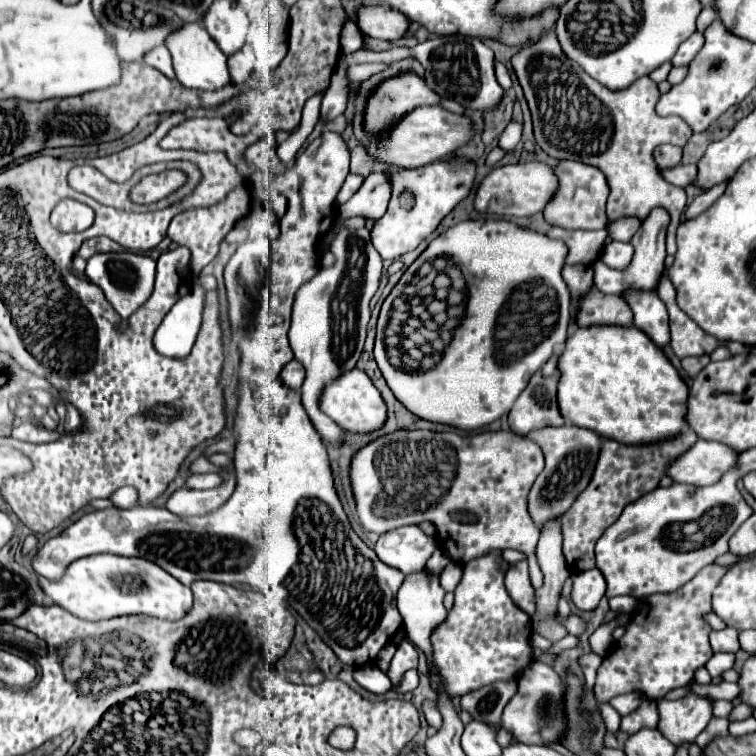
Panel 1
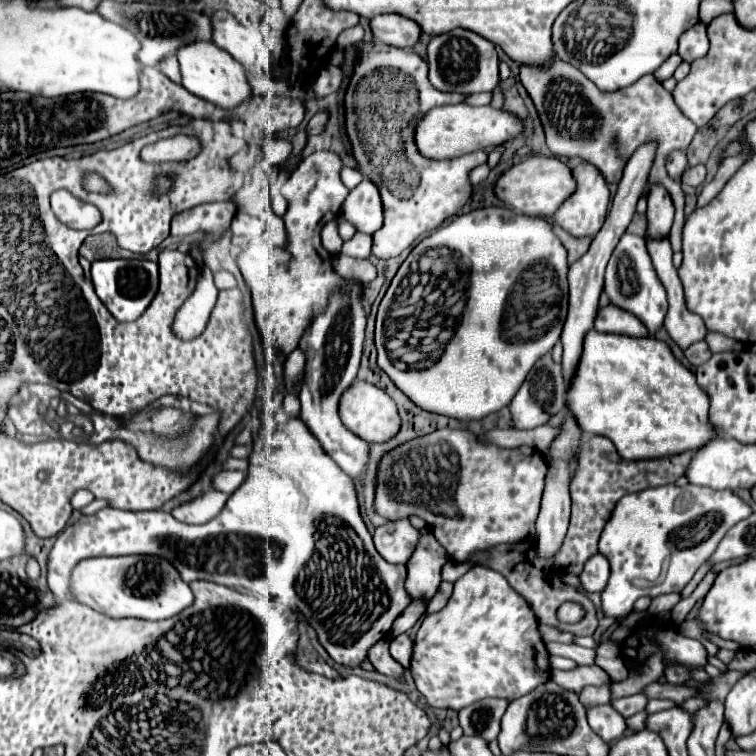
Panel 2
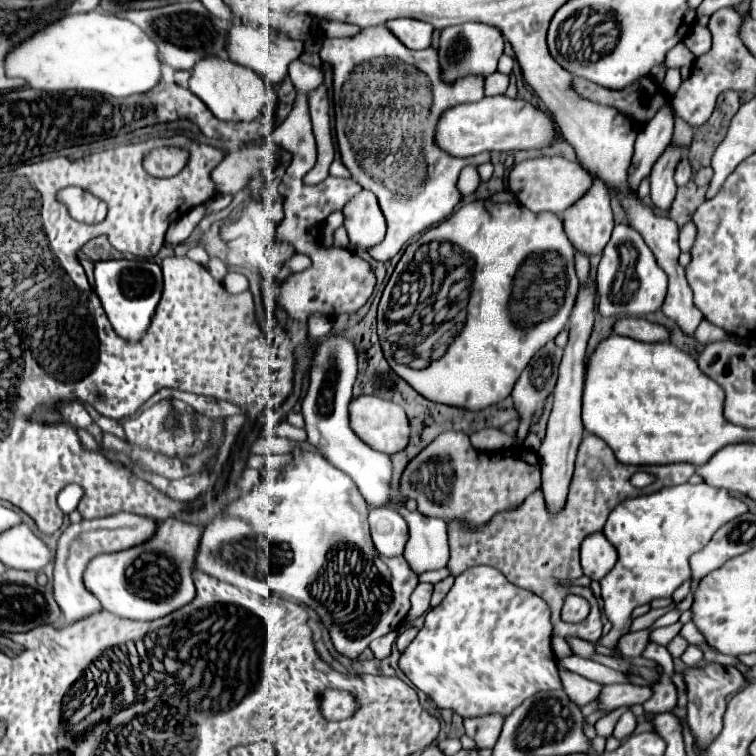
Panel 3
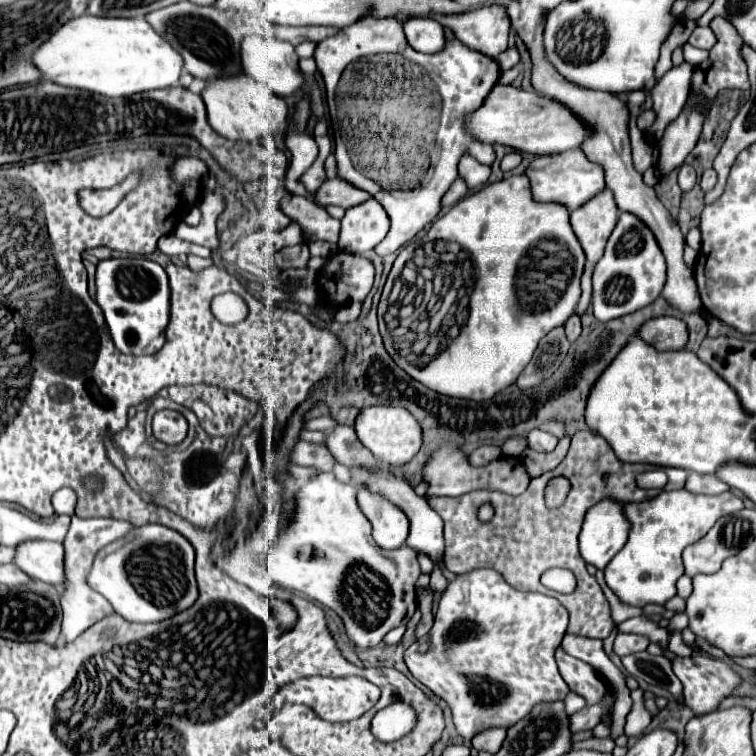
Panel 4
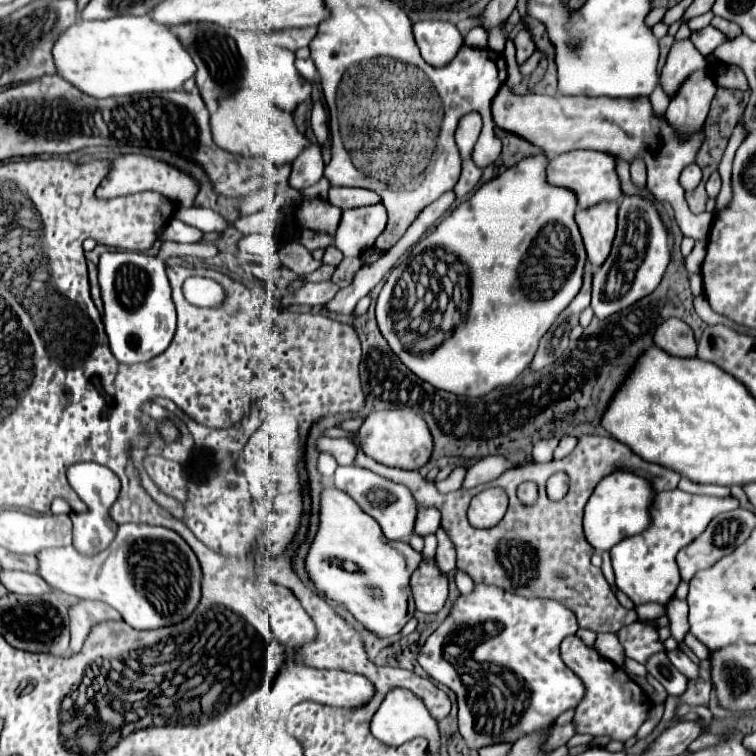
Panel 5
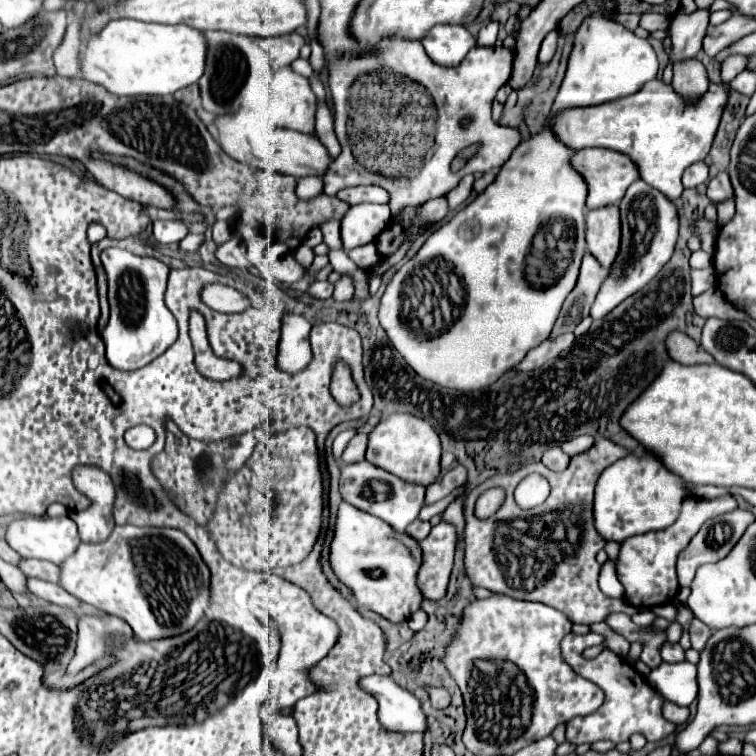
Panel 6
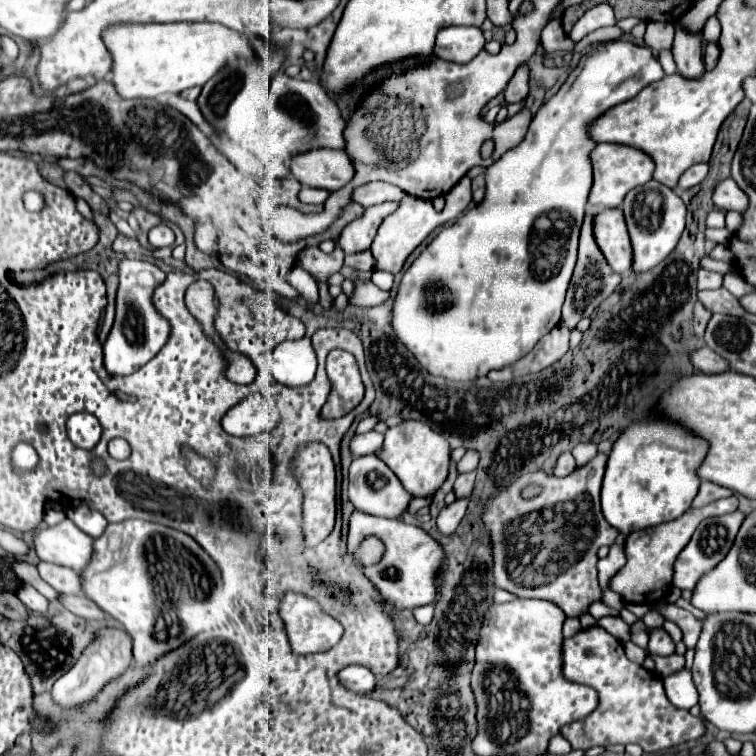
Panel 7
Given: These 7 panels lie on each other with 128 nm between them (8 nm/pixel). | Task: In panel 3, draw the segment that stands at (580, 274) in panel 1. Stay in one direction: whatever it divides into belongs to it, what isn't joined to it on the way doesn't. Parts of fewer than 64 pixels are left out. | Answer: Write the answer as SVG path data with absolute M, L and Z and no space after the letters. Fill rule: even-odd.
M664 106L640 132L634 144L634 156L628 170L628 188L634 194L644 178L650 176L652 166L668 148L674 132L672 106ZM588 276L586 284L580 286L574 310L570 314L568 322L568 344L564 346L564 356L560 362L560 374L558 374L558 384L554 388L554 408L548 418L548 432L546 438L542 440L538 448L538 458L542 460L542 494L546 502L546 510L554 516L558 514L568 498L568 486L572 480L574 472L574 460L578 446L584 438L584 426L580 420L580 404L582 404L582 384L584 384L584 374L586 374L586 344L594 326L594 316L596 316L596 282Z

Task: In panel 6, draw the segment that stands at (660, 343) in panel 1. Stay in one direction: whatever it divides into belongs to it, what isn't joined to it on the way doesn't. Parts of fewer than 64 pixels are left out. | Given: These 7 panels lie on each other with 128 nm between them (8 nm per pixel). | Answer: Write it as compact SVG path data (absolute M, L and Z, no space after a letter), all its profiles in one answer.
M636 180L626 190L626 196L620 202L620 220L622 220L622 240L618 256L608 272L608 278L602 282L598 296L592 304L590 316L604 318L620 302L640 292L670 260L676 238L678 238L678 214L672 202L668 202L662 192L648 186L644 180Z

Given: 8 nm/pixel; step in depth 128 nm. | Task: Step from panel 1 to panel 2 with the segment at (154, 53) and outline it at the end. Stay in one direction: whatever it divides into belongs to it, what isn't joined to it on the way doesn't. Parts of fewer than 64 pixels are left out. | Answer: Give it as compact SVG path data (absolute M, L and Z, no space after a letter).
M166 56L160 60L158 64L160 72L164 72L172 82L180 82L180 68L178 68L178 60L174 56Z

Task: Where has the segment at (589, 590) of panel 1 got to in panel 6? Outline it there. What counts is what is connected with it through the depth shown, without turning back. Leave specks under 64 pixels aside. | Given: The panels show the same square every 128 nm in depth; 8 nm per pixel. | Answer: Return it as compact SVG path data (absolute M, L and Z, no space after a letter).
M652 454L644 456L626 456L612 466L608 466L596 484L594 492L594 526L596 532L606 540L622 542L636 534L646 534L652 530L666 528L674 524L680 514L680 506L684 500L686 490L682 480L668 472L664 464L658 462Z

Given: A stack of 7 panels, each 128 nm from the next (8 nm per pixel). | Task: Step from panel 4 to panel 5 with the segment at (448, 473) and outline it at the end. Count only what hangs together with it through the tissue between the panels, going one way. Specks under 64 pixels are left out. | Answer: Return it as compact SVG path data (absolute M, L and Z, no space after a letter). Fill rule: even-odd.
M456 468L446 480L436 482L436 488L438 488L442 494L460 490L460 488L462 488L462 482L464 482L464 476L466 476L466 470L464 470L464 468ZM530 482L520 484L517 489L517 496L524 504L530 504L536 498L536 484L530 484Z

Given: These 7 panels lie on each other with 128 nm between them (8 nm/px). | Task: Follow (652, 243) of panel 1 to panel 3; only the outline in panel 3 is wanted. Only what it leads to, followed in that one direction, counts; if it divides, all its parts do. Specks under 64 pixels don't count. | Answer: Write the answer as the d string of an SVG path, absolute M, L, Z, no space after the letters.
M666 148L664 156L654 164L650 174L650 198L652 206L658 210L670 210L672 200L676 196L676 182L674 182L674 168L682 158L680 148Z

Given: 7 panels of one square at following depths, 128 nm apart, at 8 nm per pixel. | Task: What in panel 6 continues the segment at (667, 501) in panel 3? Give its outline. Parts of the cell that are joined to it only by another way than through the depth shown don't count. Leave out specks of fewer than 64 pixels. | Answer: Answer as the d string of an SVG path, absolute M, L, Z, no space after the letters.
M686 496L680 508L678 520L658 532L640 534L626 538L620 544L620 554L616 560L616 576L624 586L624 598L628 604L636 608L654 608L660 604L668 604L674 600L678 592L678 580L676 580L676 556L680 550L686 548L686 544L692 540L692 536L700 530L700 526L714 516L726 514L734 510L736 498L734 496L718 496L718 498L698 498L698 496Z

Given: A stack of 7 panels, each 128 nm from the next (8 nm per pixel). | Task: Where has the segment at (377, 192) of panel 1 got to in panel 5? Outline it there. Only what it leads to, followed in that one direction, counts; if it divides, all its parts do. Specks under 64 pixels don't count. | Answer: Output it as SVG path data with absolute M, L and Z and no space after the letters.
M382 204L344 210L334 236L334 244L346 258L356 258L366 252L366 248L374 246L384 228L386 208Z

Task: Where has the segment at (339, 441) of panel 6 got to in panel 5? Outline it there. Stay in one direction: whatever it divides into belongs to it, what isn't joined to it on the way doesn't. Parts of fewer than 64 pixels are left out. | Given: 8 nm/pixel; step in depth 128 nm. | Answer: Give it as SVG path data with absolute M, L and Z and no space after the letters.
M324 454L318 456L316 468L318 468L318 472L320 472L320 476L322 476L324 480L330 480L330 478L334 476L336 466L338 466L338 464L336 464L336 460L332 460L332 456L324 456Z

